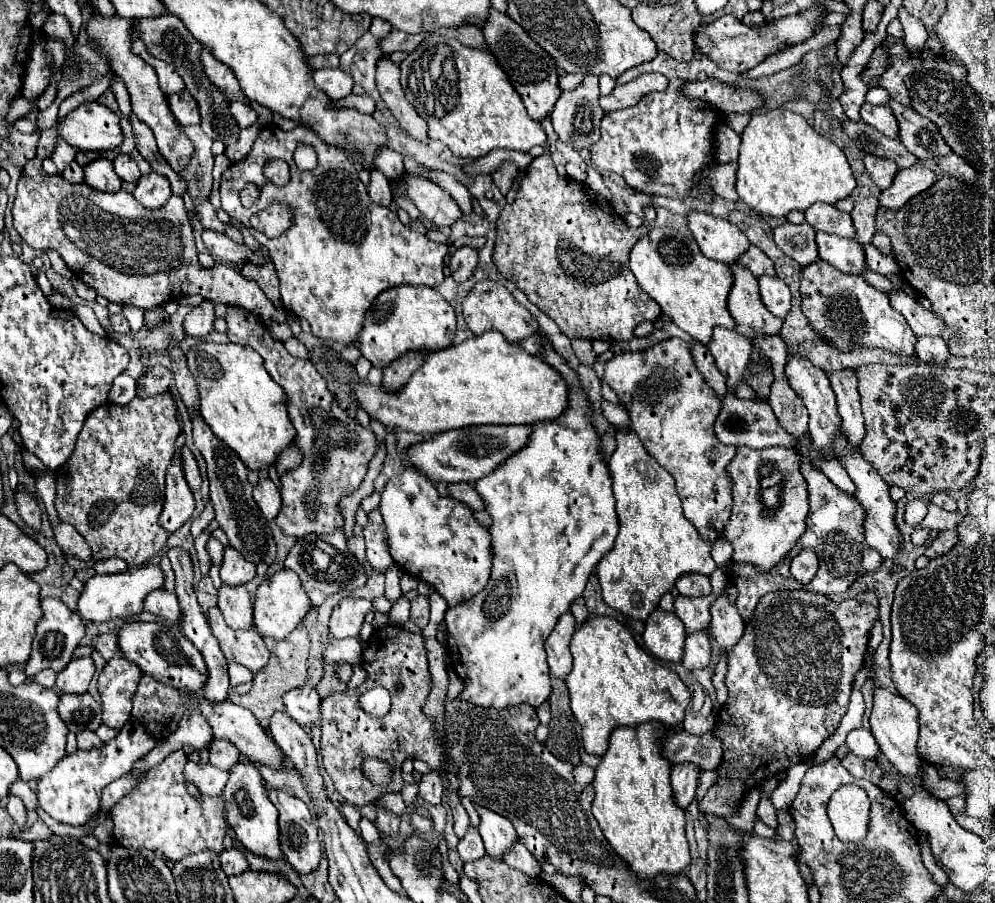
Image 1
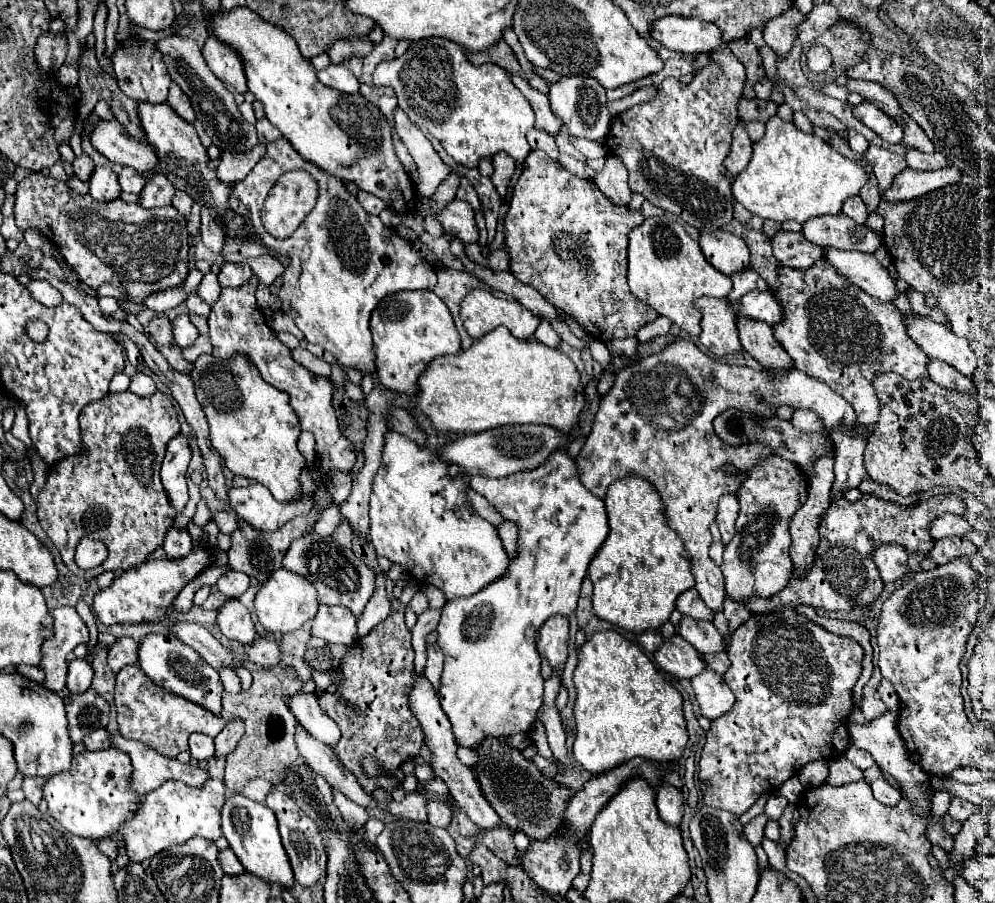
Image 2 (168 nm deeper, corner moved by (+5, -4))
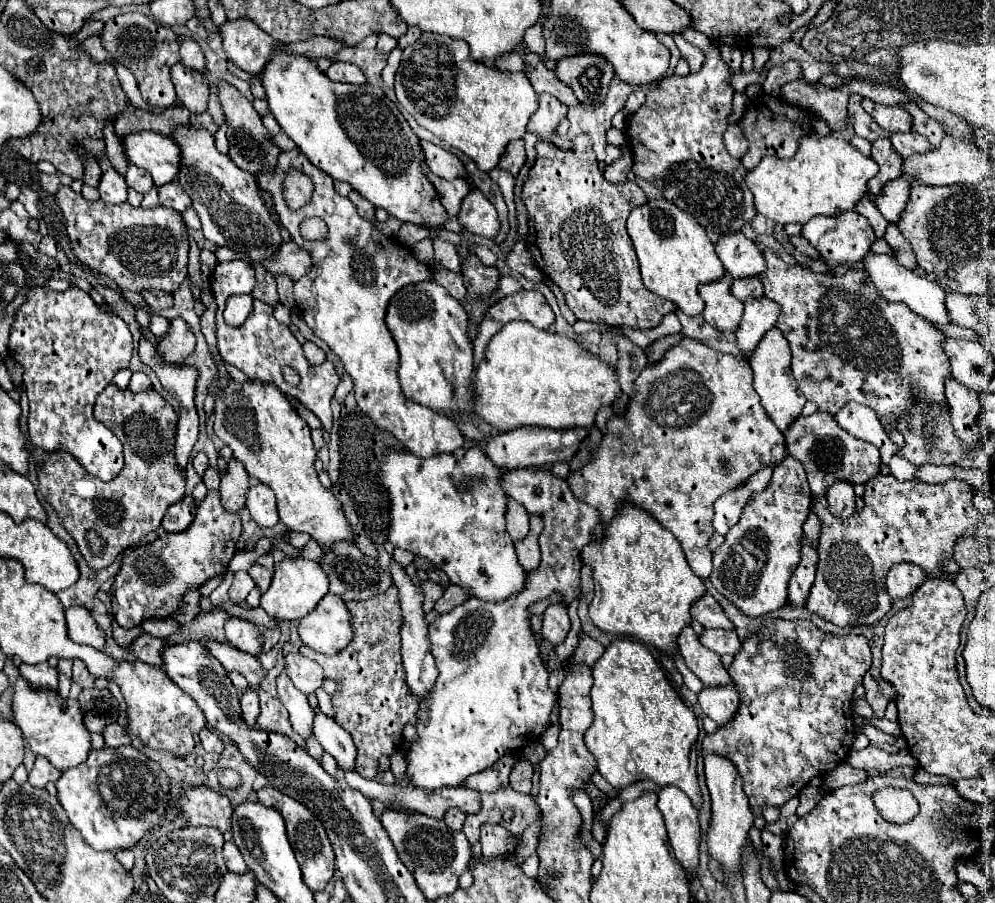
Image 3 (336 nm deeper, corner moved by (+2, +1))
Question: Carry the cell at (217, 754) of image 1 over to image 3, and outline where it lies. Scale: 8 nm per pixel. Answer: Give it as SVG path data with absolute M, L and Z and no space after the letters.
M245 690L241 696L241 708L243 708L243 720L253 726L257 716L259 716L259 700L257 700L257 692Z

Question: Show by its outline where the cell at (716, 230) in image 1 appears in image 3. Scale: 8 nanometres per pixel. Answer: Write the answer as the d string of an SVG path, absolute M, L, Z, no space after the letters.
M741 232L723 236L715 244L715 250L725 270L733 278L755 278L761 276L761 272L765 270L763 254L755 246L755 242Z

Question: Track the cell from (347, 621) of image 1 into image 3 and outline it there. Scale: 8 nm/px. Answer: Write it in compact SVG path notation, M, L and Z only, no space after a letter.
M325 594L323 600L319 600L317 608L299 622L297 632L305 646L331 656L353 640L349 618L351 616L345 608L345 602L337 600L333 594Z

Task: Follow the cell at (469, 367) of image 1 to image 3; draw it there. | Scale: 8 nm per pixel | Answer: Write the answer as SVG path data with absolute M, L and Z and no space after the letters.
M509 322L493 336L485 350L485 358L479 364L473 380L475 390L475 412L497 430L513 430L523 426L543 426L555 430L567 428L591 428L595 424L595 414L603 406L611 406L619 394L619 382L615 366L607 364L599 356L591 354L573 338L561 336L557 332L545 332L533 328L529 322Z

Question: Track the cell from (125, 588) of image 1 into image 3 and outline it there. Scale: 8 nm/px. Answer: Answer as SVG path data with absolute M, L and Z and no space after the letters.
M209 490L199 504L197 516L185 532L161 534L153 544L129 548L123 558L123 566L115 576L109 592L113 604L113 616L123 628L139 626L143 620L171 618L183 604L183 596L189 590L197 590L213 576L227 572L229 560L237 550L241 538L241 518L221 506L217 490Z

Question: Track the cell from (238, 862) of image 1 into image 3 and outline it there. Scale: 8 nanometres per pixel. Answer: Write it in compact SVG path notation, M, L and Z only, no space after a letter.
M225 842L223 856L225 856L229 872L235 872L235 874L245 874L247 872L247 864L245 864L239 848L235 846L235 842Z

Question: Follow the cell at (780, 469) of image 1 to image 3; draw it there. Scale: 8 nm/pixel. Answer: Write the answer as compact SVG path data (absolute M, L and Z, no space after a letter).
M787 454L785 460L781 460L781 464L775 466L769 488L751 498L751 502L743 508L741 520L725 534L725 542L713 552L713 572L709 576L709 582L717 592L721 592L729 602L733 602L737 610L743 612L745 616L757 618L775 612L787 604L787 582L799 564L803 522L809 510L811 510L811 492L805 470L797 458Z

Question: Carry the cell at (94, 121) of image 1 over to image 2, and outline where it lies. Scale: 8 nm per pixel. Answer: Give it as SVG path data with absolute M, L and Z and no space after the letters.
M100 119L94 131L90 133L90 143L106 159L120 165L130 165L138 173L152 173L158 161L154 147L130 137L116 119L112 121Z

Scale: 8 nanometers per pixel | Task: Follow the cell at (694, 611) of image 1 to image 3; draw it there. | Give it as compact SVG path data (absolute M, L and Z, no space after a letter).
M705 630L703 636L699 638L701 644L705 644L709 650L717 652L719 656L731 654L735 656L741 650L741 640L735 630Z

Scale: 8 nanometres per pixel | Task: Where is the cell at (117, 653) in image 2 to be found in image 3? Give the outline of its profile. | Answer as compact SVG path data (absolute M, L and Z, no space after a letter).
M143 634L133 642L133 646L129 646L129 650L135 652L135 656L139 660L161 668L161 648L165 648L165 644L169 644L165 638L155 638L151 634Z

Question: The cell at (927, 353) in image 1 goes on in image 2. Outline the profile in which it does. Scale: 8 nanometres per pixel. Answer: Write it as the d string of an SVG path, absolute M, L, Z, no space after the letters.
M928 357L928 375L934 383L946 387L946 389L956 389L956 391L970 391L970 393L976 393L976 385L970 377L958 373L952 365L946 365L934 357Z

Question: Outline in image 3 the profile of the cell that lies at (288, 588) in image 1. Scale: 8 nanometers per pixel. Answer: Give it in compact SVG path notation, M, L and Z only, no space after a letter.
M283 558L275 566L271 588L261 596L261 608L269 616L277 616L279 620L301 620L305 614L309 614L317 602L327 594L329 590L329 578L325 576L323 568L305 558Z

